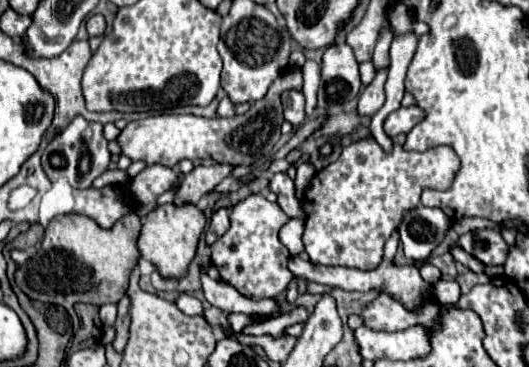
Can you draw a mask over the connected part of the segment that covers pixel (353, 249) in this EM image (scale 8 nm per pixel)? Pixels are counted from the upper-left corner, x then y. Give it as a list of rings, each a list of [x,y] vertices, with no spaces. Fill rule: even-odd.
[[[372,138],[352,142],[346,146],[336,162],[328,168],[316,172],[310,182],[310,188],[304,194],[302,206],[306,212],[306,230],[304,230],[304,248],[310,256],[310,262],[324,266],[348,266],[358,270],[374,270],[384,256],[384,242],[402,222],[406,210],[416,208],[420,202],[420,192],[424,188],[446,190],[458,172],[460,160],[448,146],[436,146],[426,152],[406,152],[402,146],[396,146],[392,154],[386,154]]]

